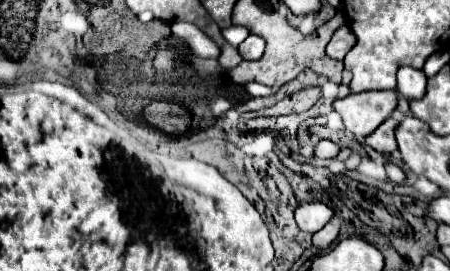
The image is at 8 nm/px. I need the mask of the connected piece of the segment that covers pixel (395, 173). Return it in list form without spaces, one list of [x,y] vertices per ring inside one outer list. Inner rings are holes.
[[[387,161],[387,165],[385,165],[385,171],[390,181],[394,183],[400,184],[406,178],[406,175],[402,169],[389,161]]]

